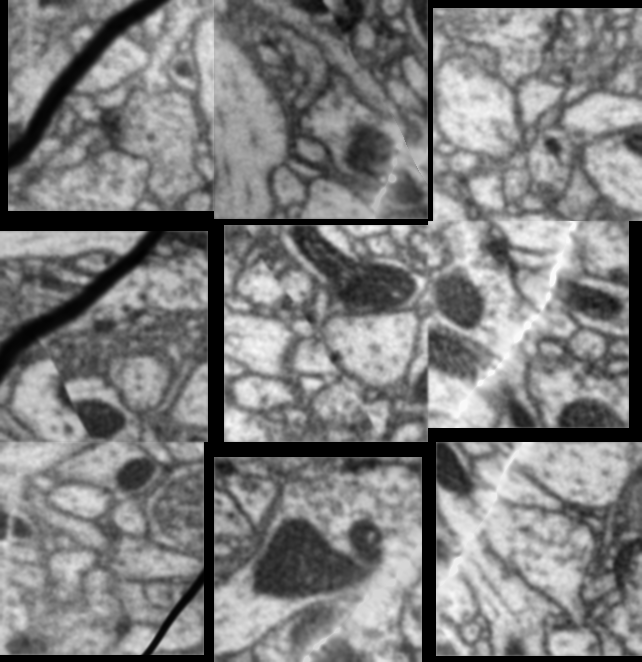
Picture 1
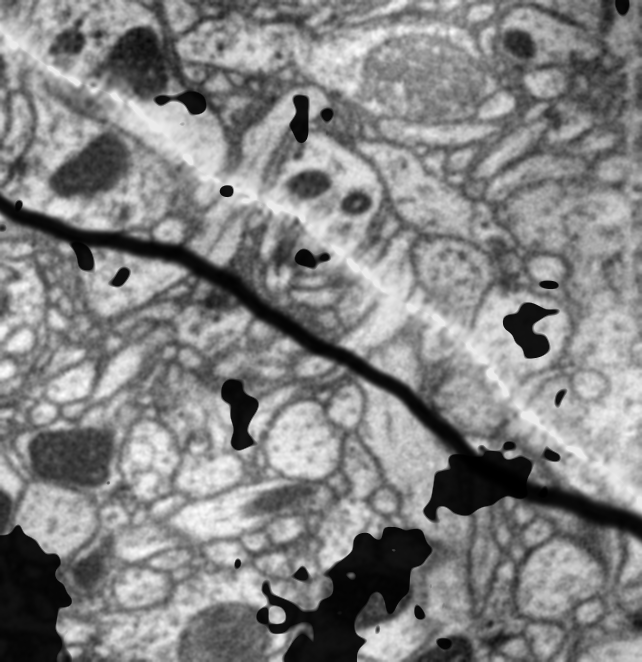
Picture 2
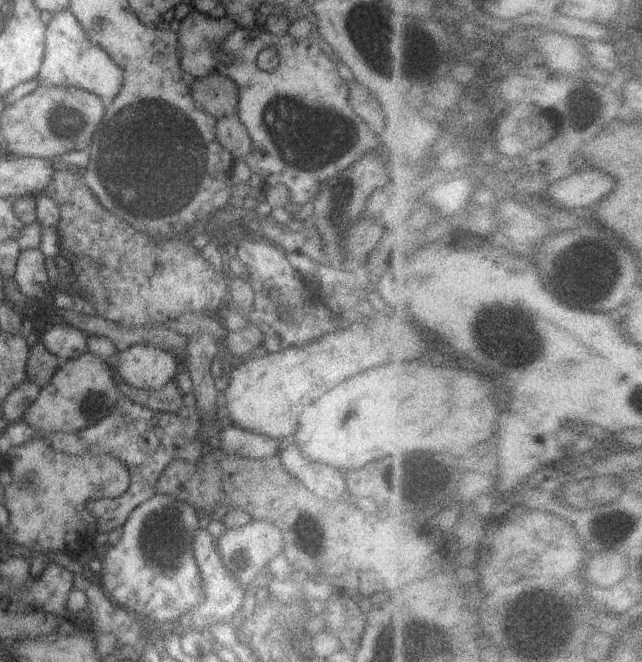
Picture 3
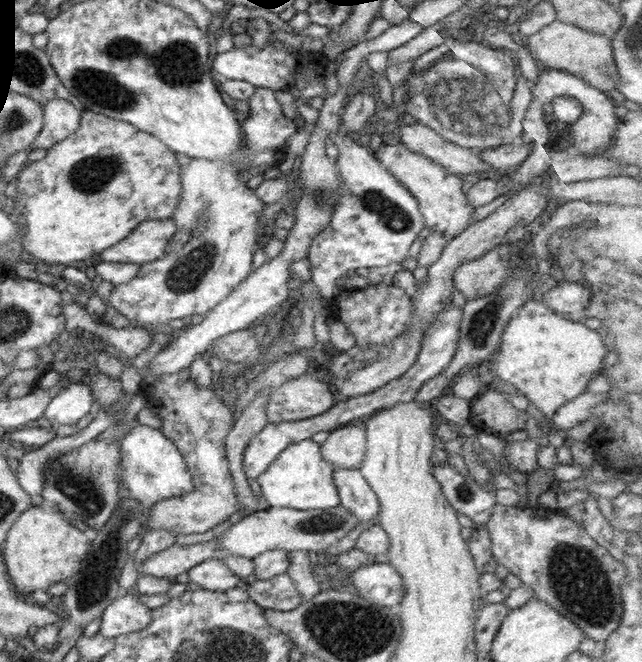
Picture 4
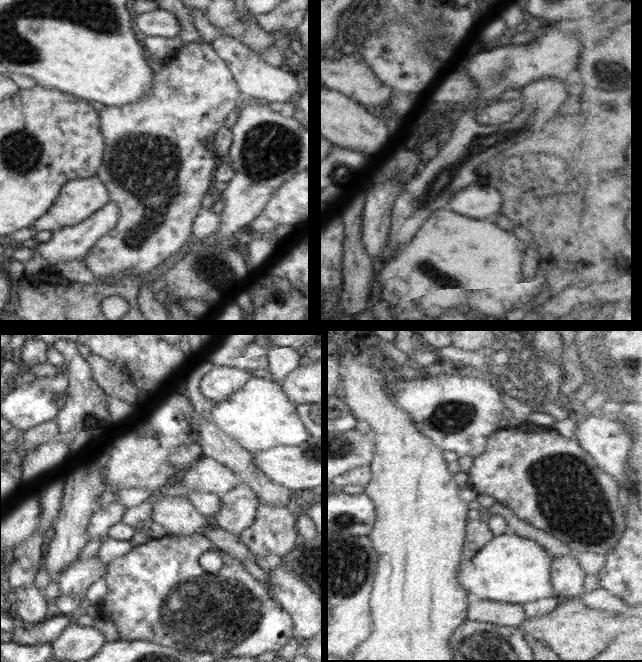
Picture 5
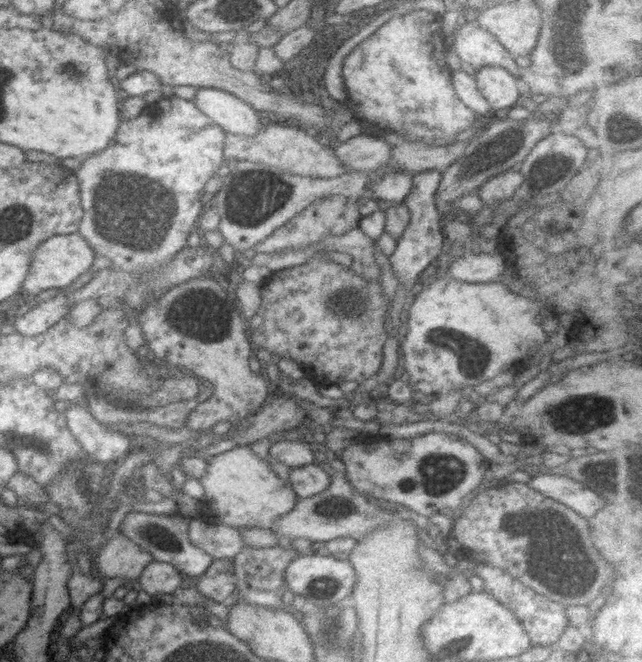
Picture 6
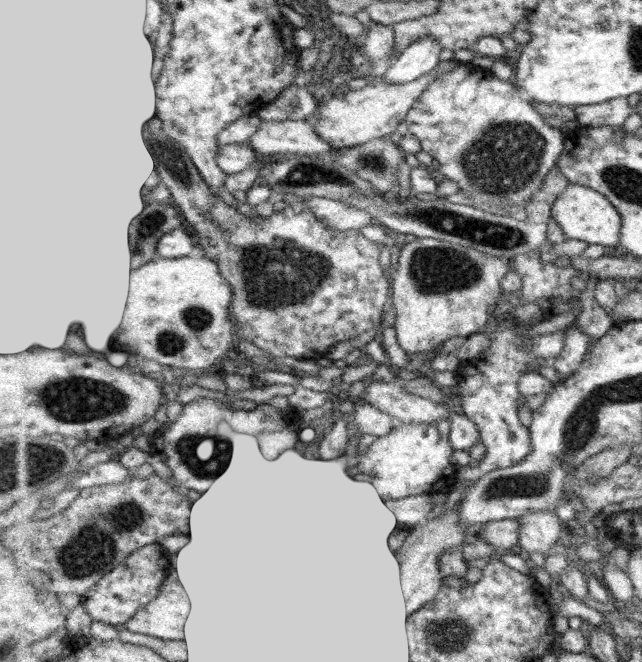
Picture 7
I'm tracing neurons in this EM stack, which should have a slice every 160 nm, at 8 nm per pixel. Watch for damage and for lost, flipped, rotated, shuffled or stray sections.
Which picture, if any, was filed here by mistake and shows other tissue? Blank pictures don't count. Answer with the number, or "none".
3

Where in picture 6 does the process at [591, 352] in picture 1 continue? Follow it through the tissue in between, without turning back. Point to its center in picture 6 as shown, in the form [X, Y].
[158, 579]

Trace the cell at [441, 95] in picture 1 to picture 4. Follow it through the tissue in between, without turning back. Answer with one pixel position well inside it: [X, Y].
[534, 642]

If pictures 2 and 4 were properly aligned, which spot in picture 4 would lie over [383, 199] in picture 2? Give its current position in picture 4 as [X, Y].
[426, 225]

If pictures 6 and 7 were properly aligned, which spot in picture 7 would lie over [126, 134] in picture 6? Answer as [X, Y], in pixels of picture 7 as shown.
[497, 94]

